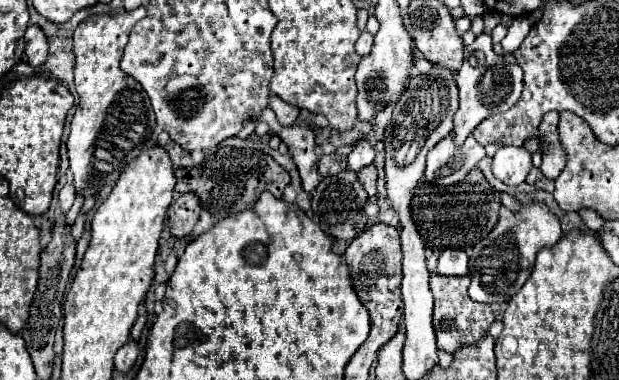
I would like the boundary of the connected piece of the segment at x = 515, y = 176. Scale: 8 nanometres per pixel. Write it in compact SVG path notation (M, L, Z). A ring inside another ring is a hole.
M522 146L500 148L492 158L492 172L506 186L514 188L520 186L530 170L532 170L532 156Z

